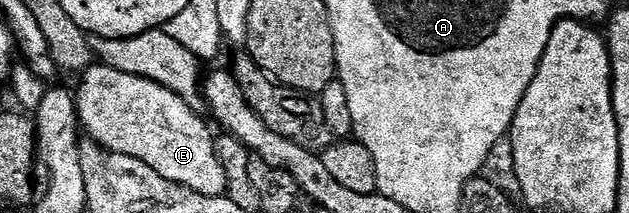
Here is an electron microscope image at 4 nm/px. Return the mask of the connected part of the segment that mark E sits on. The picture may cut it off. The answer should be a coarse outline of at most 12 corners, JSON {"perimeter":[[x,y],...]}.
{"perimeter":[[93,62],[87,139],[198,194],[229,191],[189,101]]}

